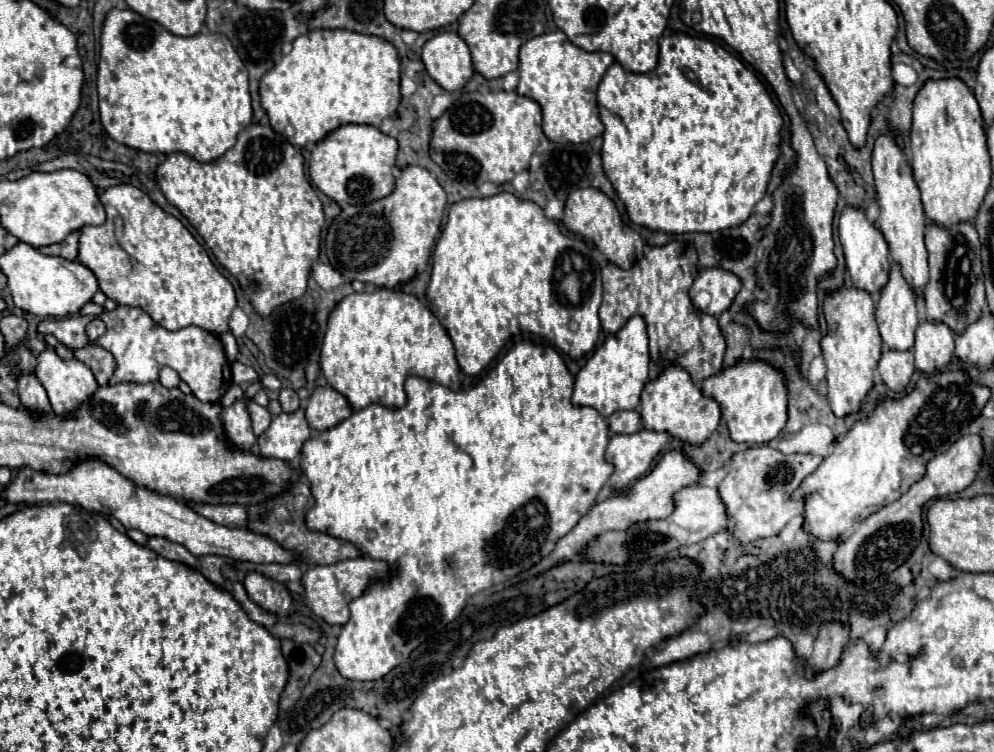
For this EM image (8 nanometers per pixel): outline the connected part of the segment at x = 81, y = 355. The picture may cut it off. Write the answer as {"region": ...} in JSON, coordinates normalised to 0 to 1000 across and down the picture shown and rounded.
{"region":[[[88,457],[84,463],[73,463],[71,468],[75,476],[79,476],[81,481],[86,481],[92,489],[92,495],[96,497],[96,503],[102,513],[110,508],[110,503],[116,495],[116,476],[112,473],[112,468],[108,468],[106,463],[100,463],[96,457]]]}

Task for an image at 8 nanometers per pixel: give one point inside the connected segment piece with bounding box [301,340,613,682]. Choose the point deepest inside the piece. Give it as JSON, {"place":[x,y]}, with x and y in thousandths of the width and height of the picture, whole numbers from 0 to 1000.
{"place":[462,653]}

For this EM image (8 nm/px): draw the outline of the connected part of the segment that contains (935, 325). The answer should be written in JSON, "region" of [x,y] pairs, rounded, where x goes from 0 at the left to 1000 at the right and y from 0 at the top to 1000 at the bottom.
{"region":[[[925,428],[921,439],[921,487],[933,497],[949,492],[959,476],[959,441],[949,428]]]}

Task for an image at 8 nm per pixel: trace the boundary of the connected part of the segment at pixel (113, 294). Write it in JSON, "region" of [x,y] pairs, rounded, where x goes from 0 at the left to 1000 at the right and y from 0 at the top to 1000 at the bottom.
{"region":[[[132,245],[112,247],[100,258],[100,266],[106,274],[108,293],[102,301],[81,303],[77,346],[96,362],[102,388],[120,404],[144,410],[168,439],[182,439],[196,431],[218,447],[230,441],[230,420],[238,404],[234,378],[216,356],[210,338],[194,316],[194,311],[176,287],[164,282],[144,253]]]}

